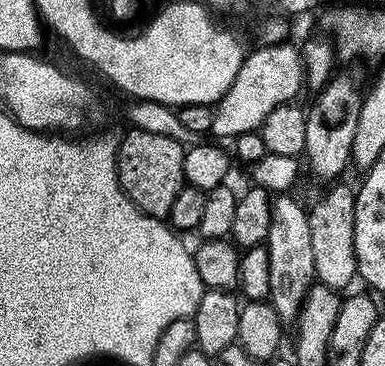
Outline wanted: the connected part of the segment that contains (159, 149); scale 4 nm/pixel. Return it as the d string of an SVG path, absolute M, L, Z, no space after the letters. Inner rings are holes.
M127 129L127 134L118 142L118 183L122 190L151 218L165 219L169 215L173 201L187 185L184 176L184 156L187 147L182 146L169 136L160 136L159 133Z

